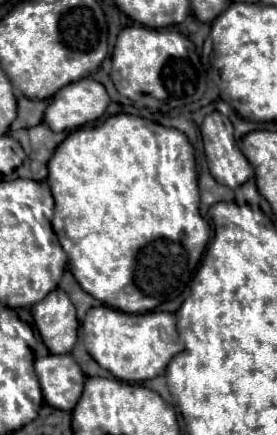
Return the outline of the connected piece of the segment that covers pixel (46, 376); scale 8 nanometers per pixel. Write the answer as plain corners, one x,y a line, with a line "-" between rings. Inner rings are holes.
49,354
35,362
43,398
53,408
73,410
83,392
85,374
71,354

